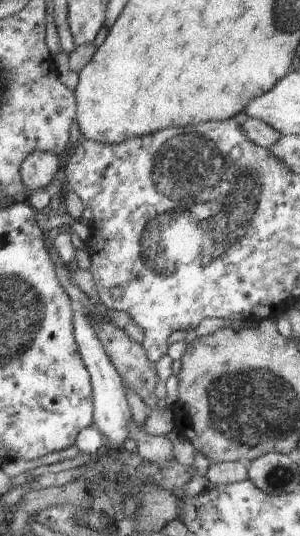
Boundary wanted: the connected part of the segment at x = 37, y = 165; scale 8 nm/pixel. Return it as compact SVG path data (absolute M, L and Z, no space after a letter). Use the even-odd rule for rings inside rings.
M35 149L23 159L19 175L24 187L35 191L49 185L59 169L59 158L55 153Z

